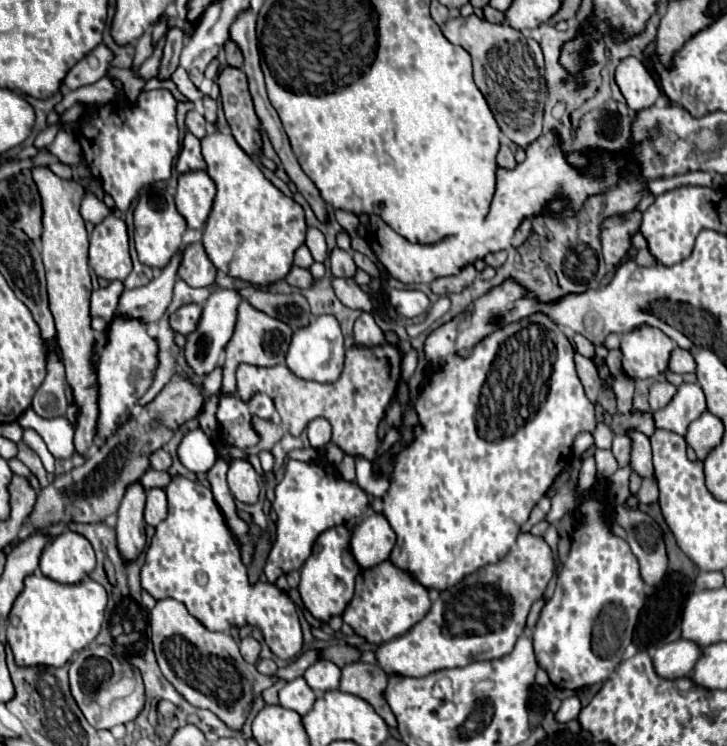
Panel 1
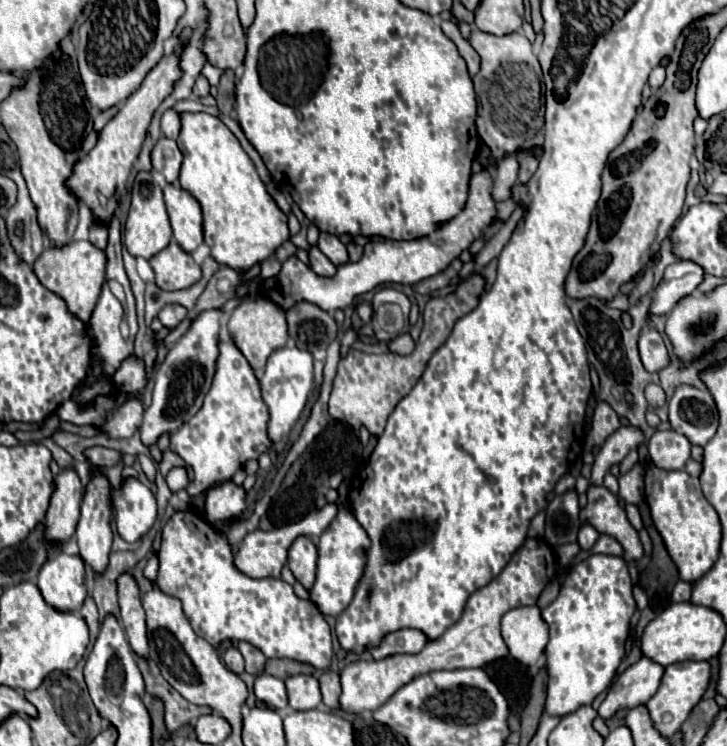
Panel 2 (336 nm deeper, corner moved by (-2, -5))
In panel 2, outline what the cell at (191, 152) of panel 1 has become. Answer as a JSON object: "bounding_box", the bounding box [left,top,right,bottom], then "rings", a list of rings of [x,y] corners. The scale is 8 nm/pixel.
{"bounding_box":[152,138,182,184],"rings":[[[160,138],[152,148],[152,166],[156,172],[164,174],[166,182],[174,184],[180,174],[182,154],[178,150],[178,144],[170,138]]]}

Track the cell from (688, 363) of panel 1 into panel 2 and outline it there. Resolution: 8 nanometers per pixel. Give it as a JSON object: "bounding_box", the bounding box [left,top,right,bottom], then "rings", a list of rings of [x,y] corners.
{"bounding_box":[638,324,668,372],"rings":[[[644,324],[640,330],[640,338],[638,338],[638,352],[640,352],[640,360],[644,364],[644,368],[648,372],[658,372],[664,366],[668,366],[668,350],[664,346],[662,336],[658,334],[658,330],[650,324]]]}

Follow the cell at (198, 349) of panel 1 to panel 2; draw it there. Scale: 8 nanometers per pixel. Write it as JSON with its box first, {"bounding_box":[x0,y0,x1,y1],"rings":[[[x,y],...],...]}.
{"bounding_box":[140,310,220,446],"rings":[[[206,310],[194,322],[188,334],[184,334],[168,352],[166,360],[160,364],[152,390],[152,404],[144,410],[144,420],[140,426],[140,438],[144,446],[154,446],[162,434],[176,432],[186,420],[190,420],[204,402],[210,390],[216,358],[218,358],[218,316],[220,310]]]}

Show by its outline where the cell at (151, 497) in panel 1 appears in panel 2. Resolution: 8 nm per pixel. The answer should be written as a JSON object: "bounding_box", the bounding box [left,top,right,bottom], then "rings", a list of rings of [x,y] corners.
{"bounding_box":[110,478,156,542],"rings":[[[126,478],[118,490],[110,488],[110,508],[112,516],[116,520],[116,532],[126,542],[140,540],[156,522],[156,500],[150,488],[146,488],[138,478]]]}

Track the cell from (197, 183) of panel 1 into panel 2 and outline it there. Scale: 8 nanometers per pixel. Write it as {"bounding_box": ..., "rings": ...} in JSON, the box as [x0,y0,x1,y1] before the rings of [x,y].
{"bounding_box":[164,184,204,252],"rings":[[[166,184],[164,202],[170,216],[170,226],[174,226],[176,242],[184,252],[194,252],[204,242],[200,204],[178,184]]]}

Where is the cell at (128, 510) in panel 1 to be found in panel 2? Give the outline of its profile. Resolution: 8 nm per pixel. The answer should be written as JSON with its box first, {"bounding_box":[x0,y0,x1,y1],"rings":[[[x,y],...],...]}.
{"bounding_box":[118,574,148,660],"rings":[[[122,574],[118,578],[118,600],[120,600],[120,622],[126,630],[130,648],[134,654],[148,660],[148,638],[146,638],[146,622],[144,608],[140,600],[140,590],[132,576]]]}

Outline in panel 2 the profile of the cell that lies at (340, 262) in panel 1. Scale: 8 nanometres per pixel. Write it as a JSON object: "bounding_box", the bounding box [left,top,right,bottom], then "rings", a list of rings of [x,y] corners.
{"bounding_box":[318,232,348,266],"rings":[[[320,232],[318,248],[328,256],[328,260],[330,260],[334,266],[340,266],[340,264],[346,264],[346,262],[348,262],[346,246],[344,246],[344,244],[340,242],[340,238],[334,236],[334,234]]]}

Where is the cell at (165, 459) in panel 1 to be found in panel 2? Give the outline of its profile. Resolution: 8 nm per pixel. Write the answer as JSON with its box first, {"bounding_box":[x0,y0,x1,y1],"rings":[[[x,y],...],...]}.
{"bounding_box":[84,446,120,468],"rings":[[[92,446],[84,452],[84,456],[92,466],[106,466],[106,468],[114,466],[120,460],[120,454],[116,450],[110,450],[104,446]]]}

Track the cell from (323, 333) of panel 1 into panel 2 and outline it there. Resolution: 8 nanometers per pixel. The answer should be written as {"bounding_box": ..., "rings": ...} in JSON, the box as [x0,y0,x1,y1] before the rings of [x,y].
{"bounding_box":[260,348,314,444],"rings":[[[278,348],[270,354],[266,362],[266,372],[260,380],[262,386],[262,398],[270,408],[270,422],[268,422],[268,438],[276,444],[280,442],[290,428],[296,424],[302,408],[306,406],[308,394],[314,386],[314,374],[312,374],[312,354],[300,348]]]}

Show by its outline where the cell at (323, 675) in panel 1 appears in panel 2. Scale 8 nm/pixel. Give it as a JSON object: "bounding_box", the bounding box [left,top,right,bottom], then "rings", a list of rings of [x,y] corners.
{"bounding_box":[286,676,322,710],"rings":[[[292,676],[286,680],[288,706],[292,710],[312,710],[322,702],[318,680],[314,676]]]}

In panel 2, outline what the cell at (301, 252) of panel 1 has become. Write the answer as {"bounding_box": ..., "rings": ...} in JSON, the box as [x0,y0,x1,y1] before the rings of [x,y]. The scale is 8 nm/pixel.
{"bounding_box":[260,258,280,278],"rings":[[[266,258],[260,264],[260,278],[272,278],[280,272],[280,262],[276,258]]]}

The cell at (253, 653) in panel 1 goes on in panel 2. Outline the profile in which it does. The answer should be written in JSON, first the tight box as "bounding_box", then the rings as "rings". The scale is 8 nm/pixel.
{"bounding_box":[222,648,244,674],"rings":[[[228,648],[222,656],[224,664],[234,672],[234,674],[242,674],[244,672],[244,658],[236,648]]]}

